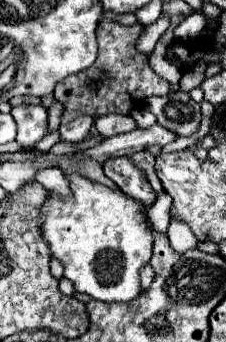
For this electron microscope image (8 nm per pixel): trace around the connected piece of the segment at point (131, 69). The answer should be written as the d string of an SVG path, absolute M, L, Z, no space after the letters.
M101 19L97 25L97 43L99 53L91 69L65 77L65 81L55 85L55 99L65 105L63 123L73 121L81 113L89 115L107 115L107 113L125 113L141 107L149 95L167 95L169 83L151 71L147 65L147 55L135 49L135 39L143 31L141 25L119 25L107 19Z

